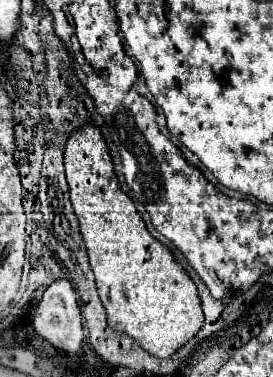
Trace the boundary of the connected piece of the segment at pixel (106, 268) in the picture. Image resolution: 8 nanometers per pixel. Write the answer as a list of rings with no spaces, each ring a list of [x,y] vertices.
[[[83,124],[69,134],[65,176],[109,326],[131,336],[149,354],[169,358],[203,324],[199,294],[171,252],[149,234],[133,200],[121,190],[109,148],[95,124]]]

